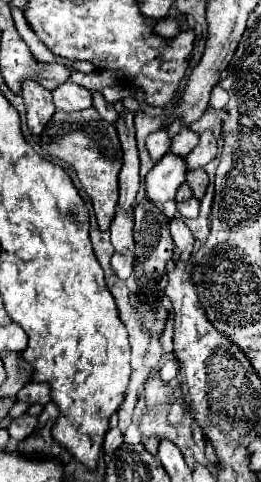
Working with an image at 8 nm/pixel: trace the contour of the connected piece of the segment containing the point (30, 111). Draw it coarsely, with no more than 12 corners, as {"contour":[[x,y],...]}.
{"contour":[[25,81],[27,125],[39,135],[55,113],[51,91]]}

